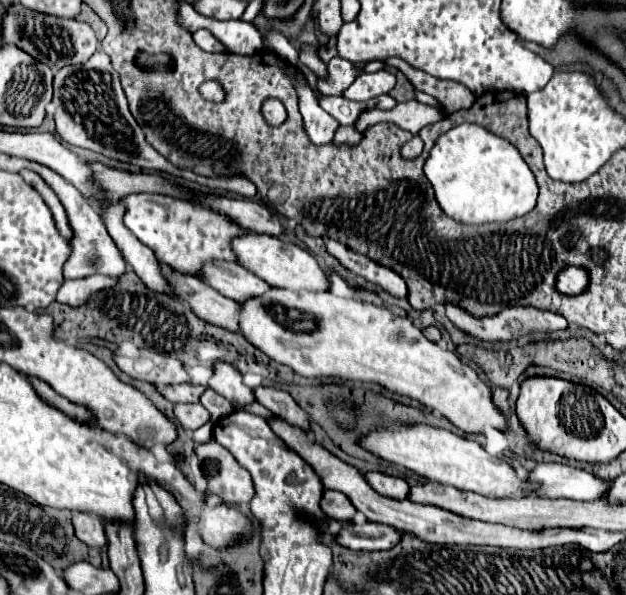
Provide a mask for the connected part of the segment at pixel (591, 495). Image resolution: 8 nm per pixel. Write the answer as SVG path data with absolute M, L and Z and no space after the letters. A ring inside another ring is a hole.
M537 464L535 470L529 472L529 480L533 484L541 484L541 492L537 496L543 498L573 498L573 500L599 500L609 484L601 478L567 466L567 464Z

